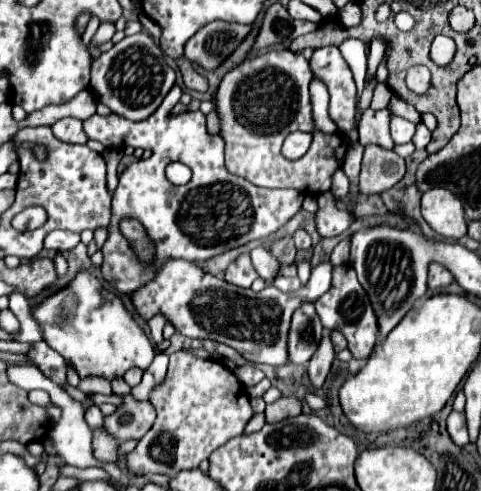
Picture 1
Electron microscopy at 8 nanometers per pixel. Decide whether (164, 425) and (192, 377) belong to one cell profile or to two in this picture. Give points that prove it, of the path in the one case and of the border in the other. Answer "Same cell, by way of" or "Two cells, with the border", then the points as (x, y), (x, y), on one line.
Same cell, by way of (165, 425), (175, 403)

